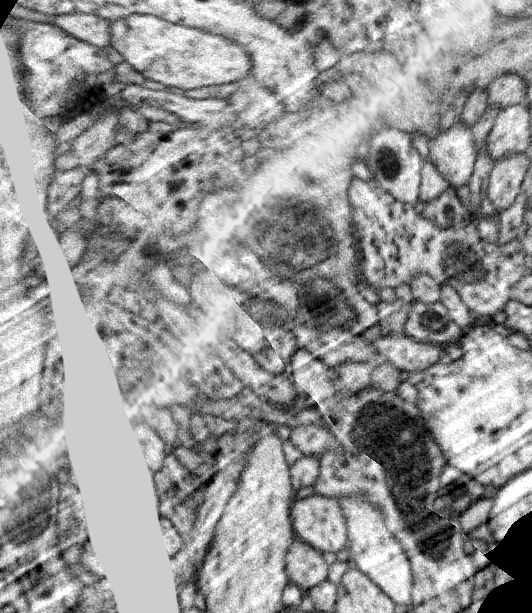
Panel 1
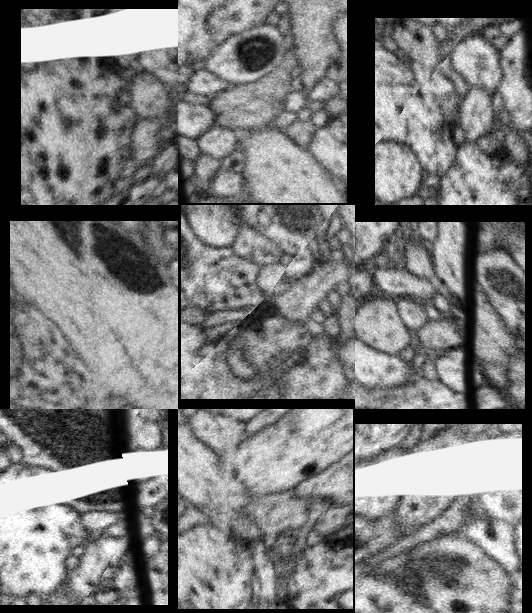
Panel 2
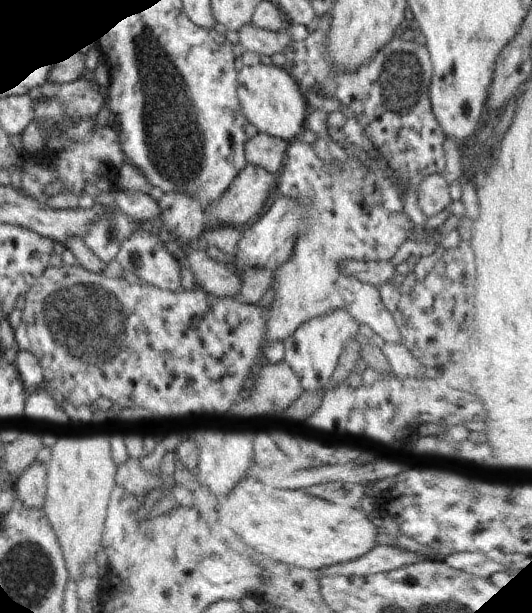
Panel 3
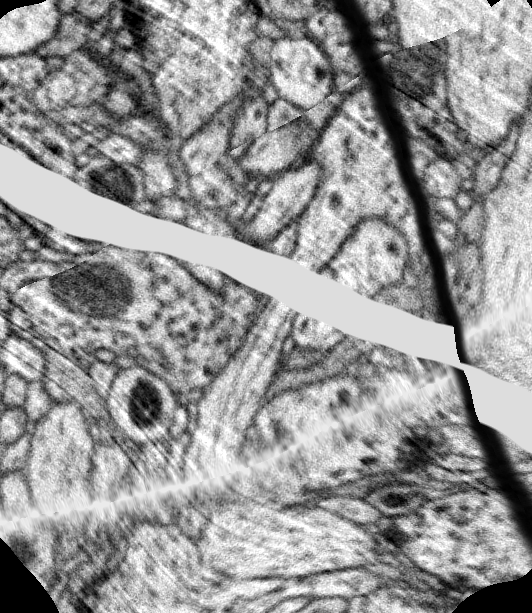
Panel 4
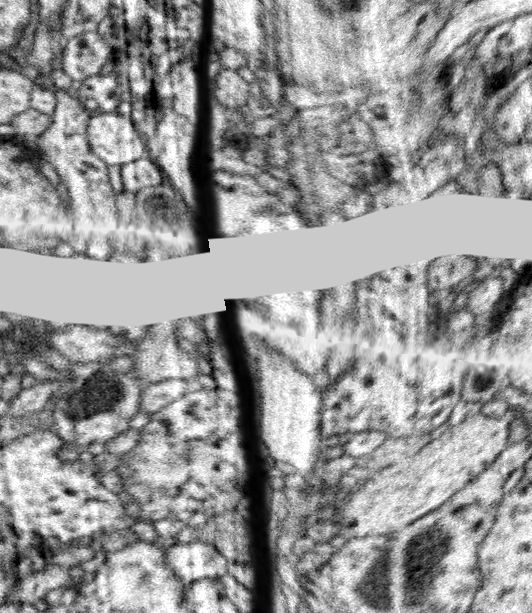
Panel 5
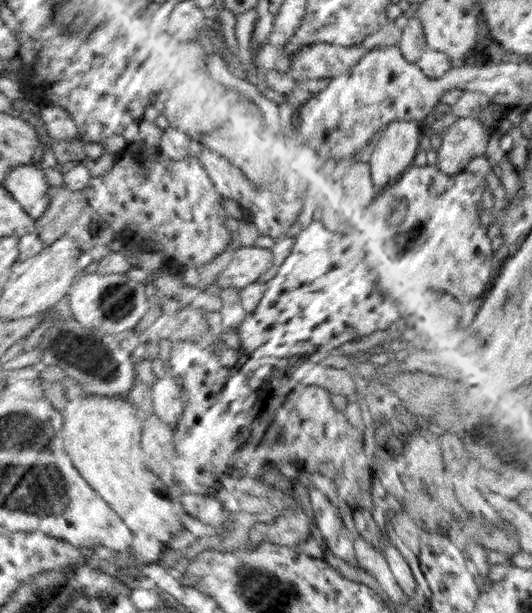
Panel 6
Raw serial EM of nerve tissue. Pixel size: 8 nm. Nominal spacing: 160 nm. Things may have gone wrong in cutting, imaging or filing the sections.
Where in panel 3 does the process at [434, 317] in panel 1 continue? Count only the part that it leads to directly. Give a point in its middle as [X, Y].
[146, 255]

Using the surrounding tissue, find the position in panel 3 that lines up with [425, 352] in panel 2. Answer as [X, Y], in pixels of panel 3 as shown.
[254, 48]

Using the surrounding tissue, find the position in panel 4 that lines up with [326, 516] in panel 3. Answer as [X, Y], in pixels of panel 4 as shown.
[336, 532]

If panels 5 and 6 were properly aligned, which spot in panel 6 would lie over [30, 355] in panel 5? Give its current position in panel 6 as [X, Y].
[238, 44]

